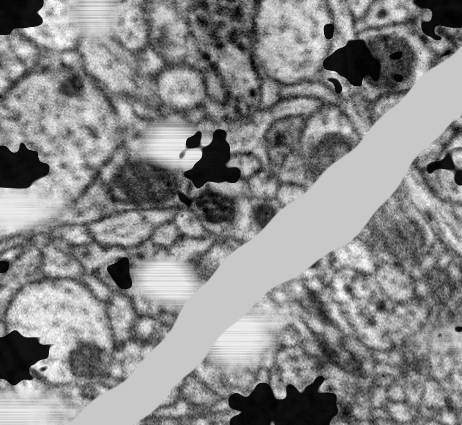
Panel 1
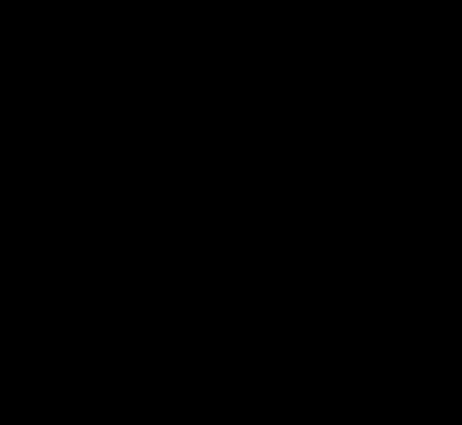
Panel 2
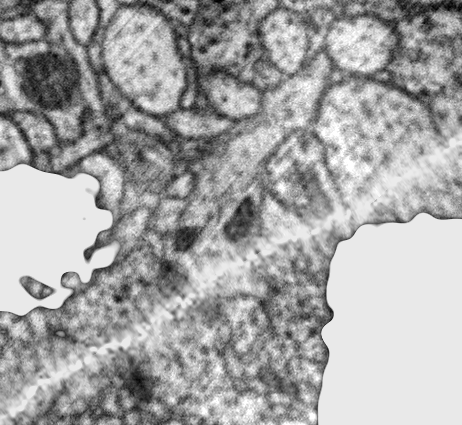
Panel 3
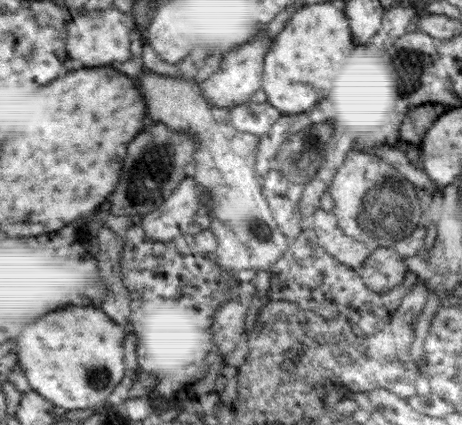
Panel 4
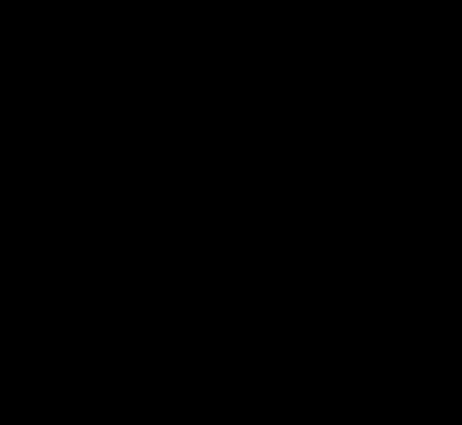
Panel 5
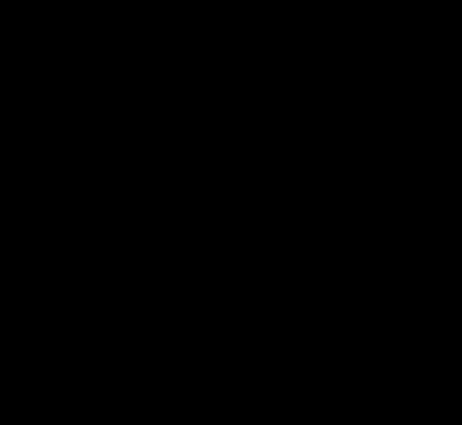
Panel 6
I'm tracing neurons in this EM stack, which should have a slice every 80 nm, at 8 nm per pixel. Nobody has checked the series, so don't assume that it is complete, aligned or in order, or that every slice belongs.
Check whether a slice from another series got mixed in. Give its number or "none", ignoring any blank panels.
none

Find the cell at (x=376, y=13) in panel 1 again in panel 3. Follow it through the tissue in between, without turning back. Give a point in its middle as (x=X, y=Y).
(x=26, y=28)

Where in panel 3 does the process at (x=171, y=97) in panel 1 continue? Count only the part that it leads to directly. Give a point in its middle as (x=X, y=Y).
(x=239, y=101)

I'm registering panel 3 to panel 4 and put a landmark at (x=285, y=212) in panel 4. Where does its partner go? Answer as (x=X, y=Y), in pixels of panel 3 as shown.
(x=168, y=217)

